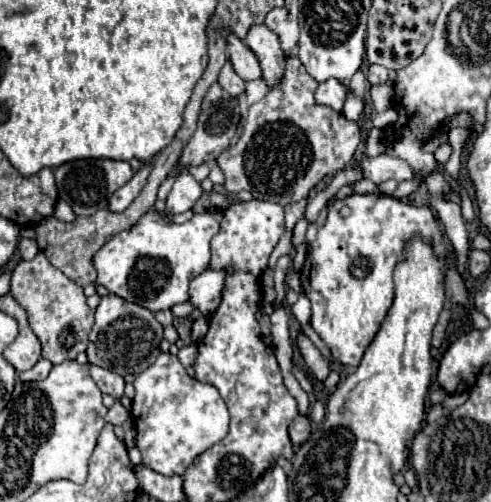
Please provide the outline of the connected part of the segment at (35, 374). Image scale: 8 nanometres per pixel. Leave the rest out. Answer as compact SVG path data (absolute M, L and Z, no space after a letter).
M38 360L30 370L26 370L26 372L20 372L20 380L22 382L36 382L36 380L44 380L46 376L48 376L48 372L50 372L50 368L52 368L52 364L48 362L48 360Z

